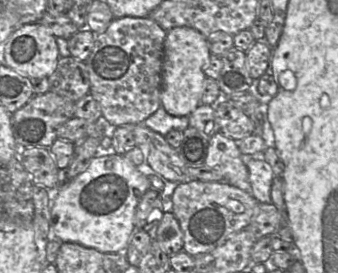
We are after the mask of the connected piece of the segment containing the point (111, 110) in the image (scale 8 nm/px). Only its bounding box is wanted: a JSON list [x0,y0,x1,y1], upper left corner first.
[86,17,167,128]

